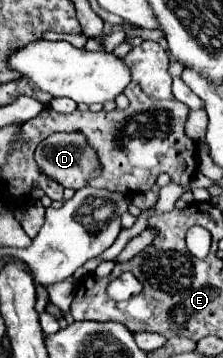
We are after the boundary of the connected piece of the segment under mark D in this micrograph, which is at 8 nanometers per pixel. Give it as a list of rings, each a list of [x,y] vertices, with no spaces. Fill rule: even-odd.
[[[53,133],[47,139],[43,139],[35,149],[35,161],[39,165],[39,171],[47,175],[49,179],[57,181],[63,187],[81,189],[87,185],[91,177],[95,177],[101,167],[97,165],[97,157],[93,155],[93,149],[87,145],[85,137],[81,133]]]

